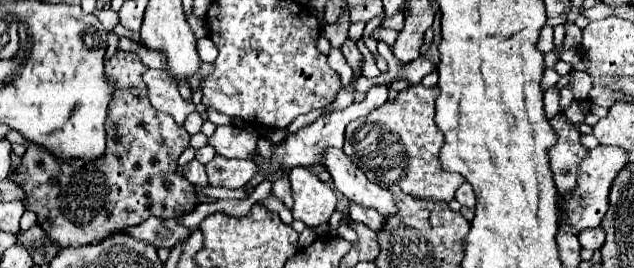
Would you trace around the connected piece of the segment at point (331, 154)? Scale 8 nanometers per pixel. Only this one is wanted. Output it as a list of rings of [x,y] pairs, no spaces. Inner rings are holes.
[[[329,148],[329,152],[321,160],[321,166],[335,180],[335,188],[343,196],[347,196],[351,202],[365,206],[365,208],[373,208],[373,210],[381,212],[383,216],[397,214],[393,194],[389,190],[369,182],[367,176],[349,160],[349,156],[343,154],[343,150]]]

